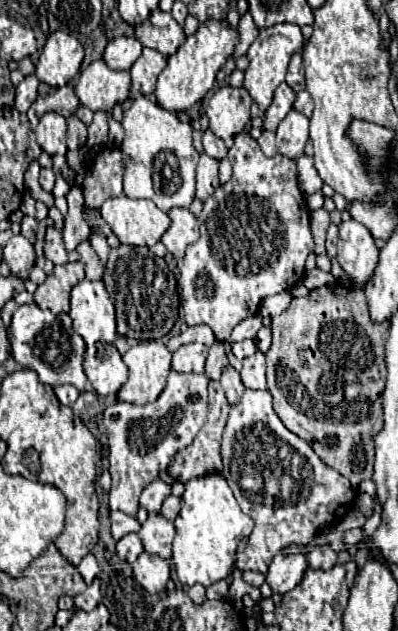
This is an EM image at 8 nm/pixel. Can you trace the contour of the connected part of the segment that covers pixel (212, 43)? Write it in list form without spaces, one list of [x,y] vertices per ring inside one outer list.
[[[205,20],[199,24],[197,32],[187,36],[187,40],[179,46],[179,50],[167,58],[167,66],[157,78],[157,104],[171,112],[189,110],[193,104],[203,100],[203,96],[213,88],[215,74],[225,66],[227,58],[235,52],[239,44],[237,28],[229,26],[227,20]]]

